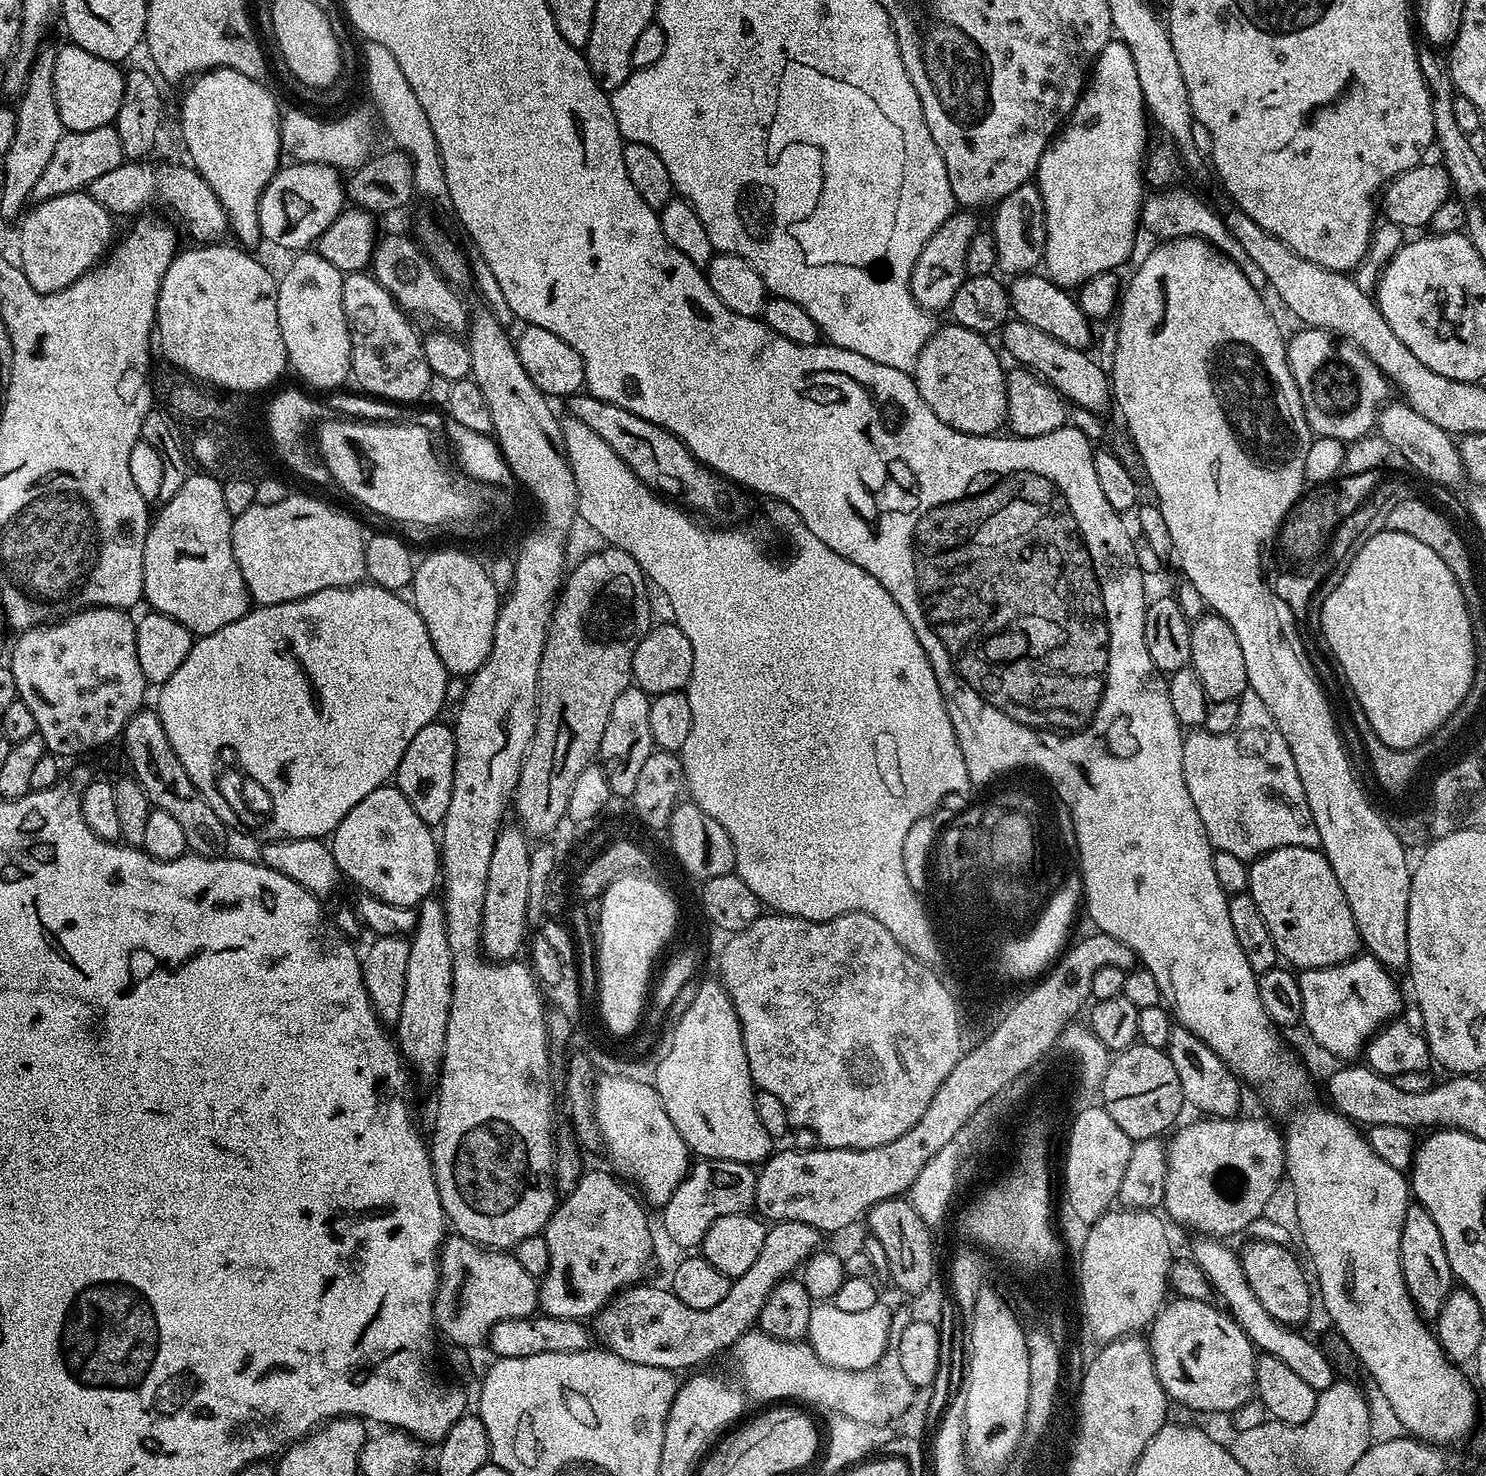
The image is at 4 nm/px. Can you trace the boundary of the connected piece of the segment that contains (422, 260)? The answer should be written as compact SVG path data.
M381 235L377 239L370 265L372 275L386 286L386 290L390 290L396 305L408 313L417 325L429 324L429 329L453 334L467 333L470 312L464 309L464 300L456 293L459 291L432 265L432 260L419 243L409 236Z

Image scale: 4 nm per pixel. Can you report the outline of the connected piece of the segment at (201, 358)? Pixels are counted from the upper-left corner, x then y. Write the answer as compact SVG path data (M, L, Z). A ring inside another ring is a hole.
M212 242L207 246L192 246L196 248L189 252L177 251L170 262L162 278L156 307L158 348L164 351L169 365L197 377L205 376L220 388L229 388L232 392L260 392L289 367L282 330L278 326L278 280L252 257L251 251L240 246L231 248L224 243Z

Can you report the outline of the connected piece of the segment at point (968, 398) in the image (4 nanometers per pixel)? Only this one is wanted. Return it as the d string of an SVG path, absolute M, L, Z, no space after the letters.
M948 322L945 328L937 327L926 346L922 346L922 354L918 354L914 373L918 394L922 394L926 406L930 406L930 410L934 410L934 414L938 414L938 418L942 418L946 426L971 436L991 436L999 433L1008 418L1006 368L1005 365L1000 365L995 350L984 340L987 339L981 333L955 322Z

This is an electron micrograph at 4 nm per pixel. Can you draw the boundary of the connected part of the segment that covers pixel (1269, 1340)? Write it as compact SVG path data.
M1200 1236L1190 1249L1192 1261L1200 1267L1202 1274L1206 1274L1218 1300L1220 1296L1219 1303L1235 1320L1237 1326L1248 1335L1253 1348L1267 1356L1278 1358L1278 1362L1286 1362L1286 1366L1290 1366L1290 1370L1294 1370L1294 1374L1298 1374L1298 1378L1302 1378L1302 1382L1306 1382L1312 1388L1321 1390L1330 1387L1334 1381L1332 1375L1334 1366L1327 1354L1316 1340L1315 1342L1307 1340L1300 1330L1287 1324L1280 1324L1270 1314L1266 1314L1262 1302L1258 1302L1258 1298L1254 1298L1250 1290L1250 1282L1246 1282L1246 1274L1240 1265L1239 1255L1235 1251L1232 1253L1224 1244L1227 1243L1215 1236Z

